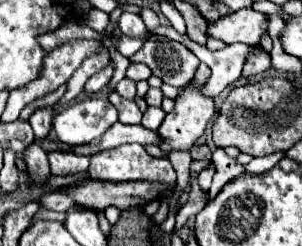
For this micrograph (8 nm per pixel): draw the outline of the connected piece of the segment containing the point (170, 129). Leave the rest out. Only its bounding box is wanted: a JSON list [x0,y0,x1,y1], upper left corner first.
[159,64,217,152]

